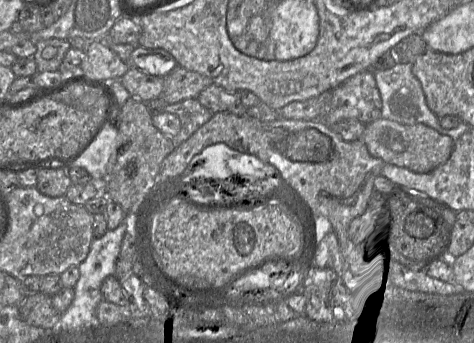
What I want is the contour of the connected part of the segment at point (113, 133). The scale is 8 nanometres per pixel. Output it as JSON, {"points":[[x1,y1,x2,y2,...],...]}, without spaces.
{"points":[[107,123,96,139,74,161,72,165,86,169,92,181,100,183,111,168,111,157,114,158,117,148,118,130,111,123]]}

